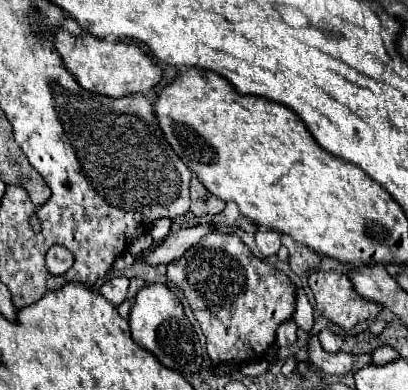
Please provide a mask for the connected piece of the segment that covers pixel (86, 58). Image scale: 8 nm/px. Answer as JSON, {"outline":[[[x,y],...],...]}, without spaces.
{"outline":[[[66,17],[62,27],[56,31],[56,49],[62,55],[68,71],[84,89],[108,97],[148,93],[160,83],[164,75],[164,69],[156,65],[138,45],[126,41],[94,39],[94,35],[90,35],[84,27],[78,27],[78,23],[74,23],[70,17]]]}

